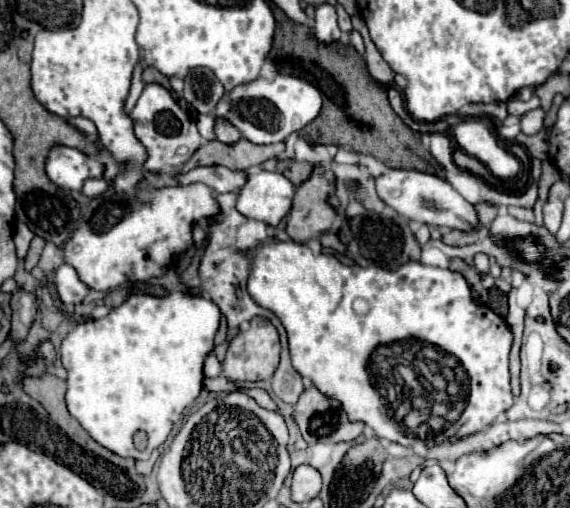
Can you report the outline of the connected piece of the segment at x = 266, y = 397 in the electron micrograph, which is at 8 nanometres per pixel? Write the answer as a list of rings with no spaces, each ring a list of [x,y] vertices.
[[[240,388],[244,394],[248,394],[248,396],[252,396],[262,408],[266,408],[266,410],[276,410],[276,404],[272,402],[272,398],[270,398],[270,394],[266,392],[266,390],[262,390],[262,388]]]

